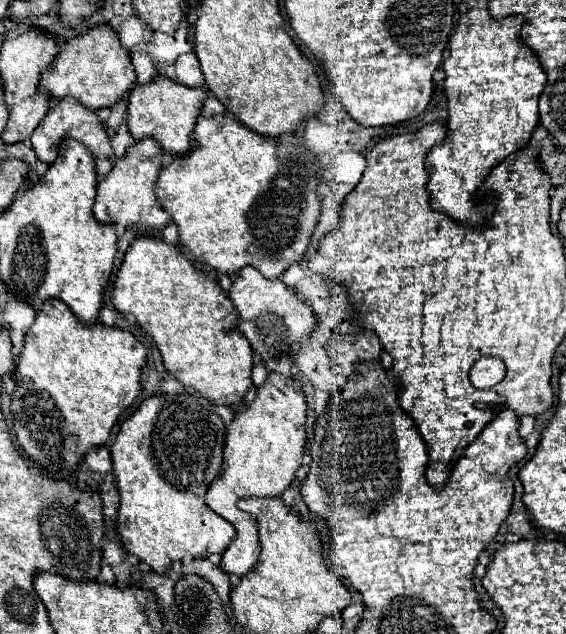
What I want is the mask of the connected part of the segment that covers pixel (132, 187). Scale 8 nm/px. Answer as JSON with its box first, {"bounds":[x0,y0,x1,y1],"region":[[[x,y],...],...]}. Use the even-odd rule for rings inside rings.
{"bounds":[93,140,171,230],"region":[[[137,140],[127,148],[123,158],[117,158],[111,172],[99,182],[93,214],[99,222],[105,224],[123,224],[123,226],[151,226],[161,230],[171,222],[171,216],[163,210],[155,196],[155,182],[163,168],[163,148],[151,140]]]}

